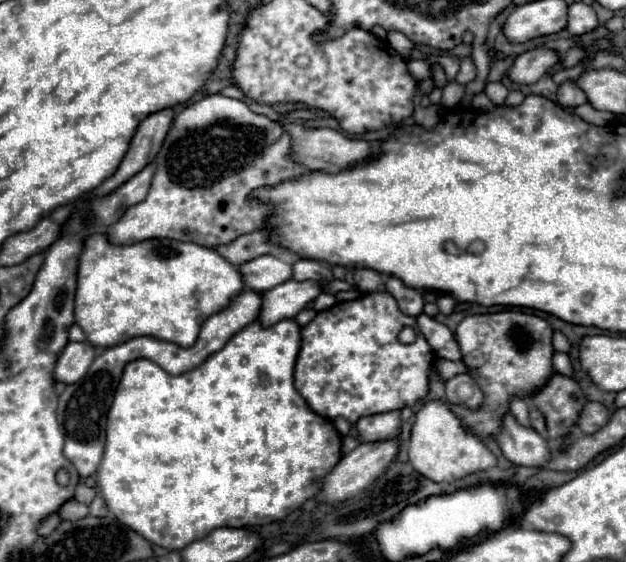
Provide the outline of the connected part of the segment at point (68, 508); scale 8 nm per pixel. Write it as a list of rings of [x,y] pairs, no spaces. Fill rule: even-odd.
[[[69,500],[59,508],[57,514],[61,516],[61,520],[81,520],[83,516],[89,514],[89,508],[77,500]]]

